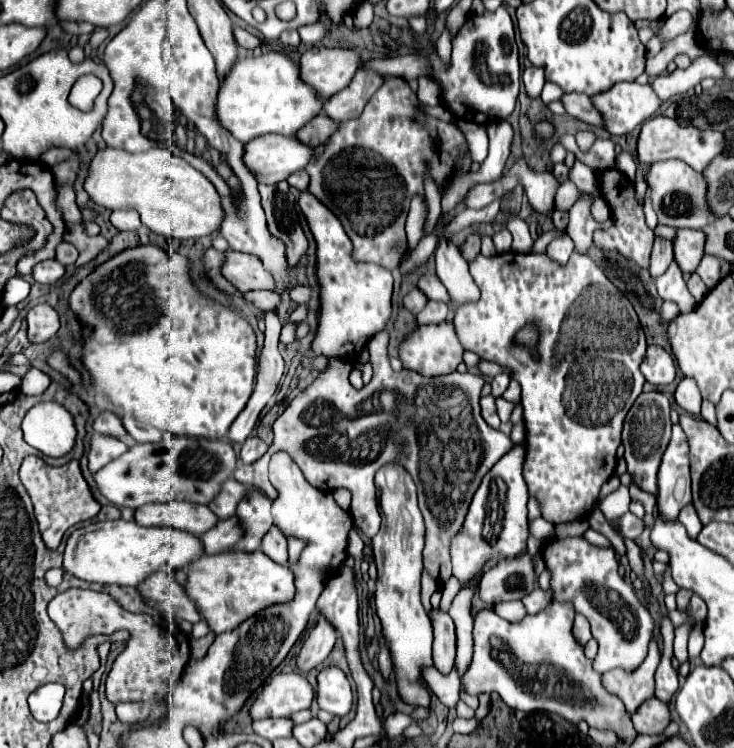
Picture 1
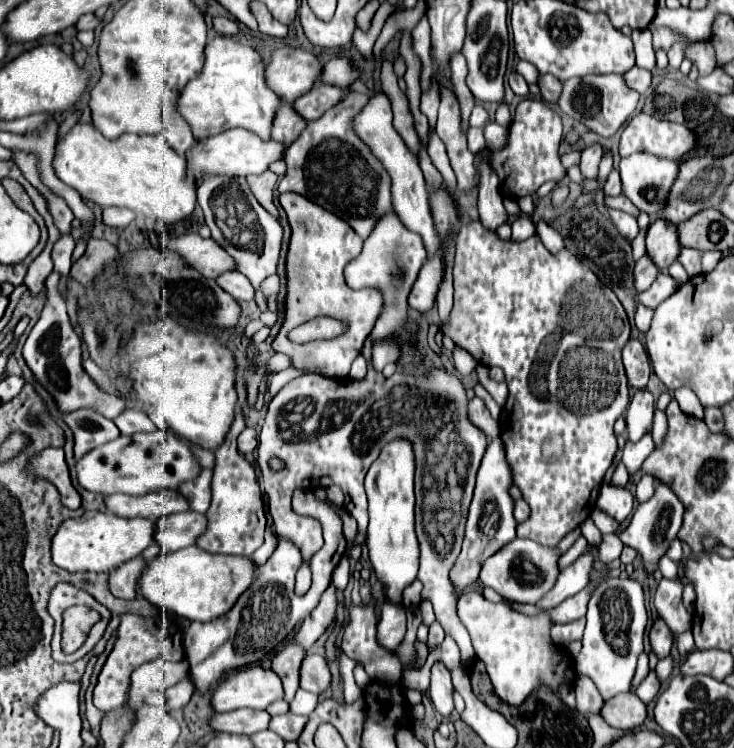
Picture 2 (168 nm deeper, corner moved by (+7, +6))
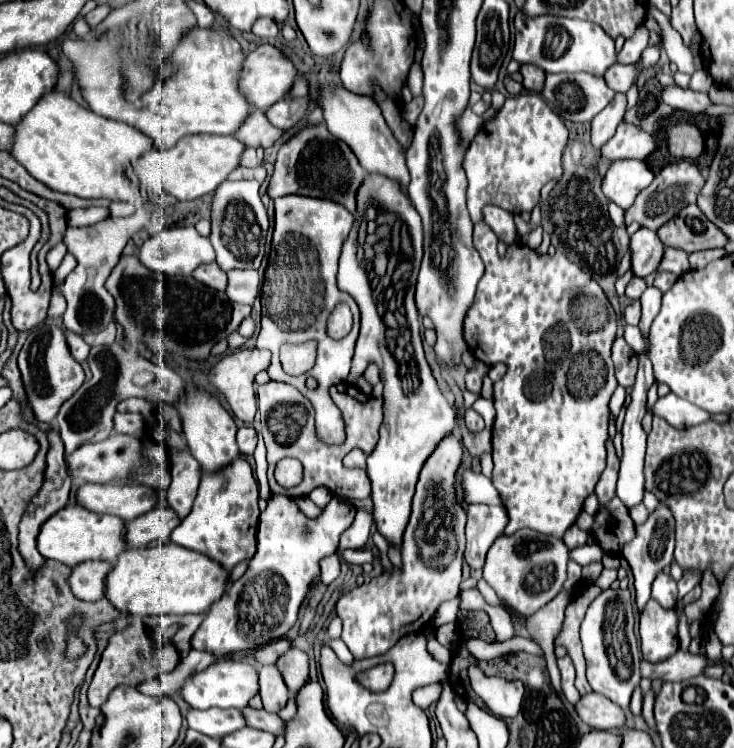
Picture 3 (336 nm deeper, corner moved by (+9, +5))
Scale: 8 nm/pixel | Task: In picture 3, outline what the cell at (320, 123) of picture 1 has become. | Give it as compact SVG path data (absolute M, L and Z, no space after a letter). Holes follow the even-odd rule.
M255 110L253 116L249 116L249 120L237 130L237 140L241 140L247 146L263 146L269 148L273 146L281 136L285 134L285 130L281 132L281 128L273 126L265 114L265 110Z

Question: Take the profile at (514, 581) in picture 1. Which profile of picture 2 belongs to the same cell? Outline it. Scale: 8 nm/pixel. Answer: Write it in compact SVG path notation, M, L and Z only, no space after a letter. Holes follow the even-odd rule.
M517 537L485 561L479 579L483 585L493 587L503 599L509 599L513 603L535 605L555 585L555 579L559 575L559 557L561 551L555 547L543 547L531 539Z

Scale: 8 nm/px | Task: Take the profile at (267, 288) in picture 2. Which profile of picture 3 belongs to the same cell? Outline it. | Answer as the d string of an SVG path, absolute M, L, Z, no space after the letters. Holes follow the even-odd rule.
M241 270L241 272L227 272L229 288L227 296L239 304L253 304L255 298L261 294L261 278L257 272Z

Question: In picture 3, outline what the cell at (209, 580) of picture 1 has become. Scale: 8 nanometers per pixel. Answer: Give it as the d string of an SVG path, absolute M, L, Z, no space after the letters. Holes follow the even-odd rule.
M169 542L141 550L129 548L123 552L107 576L105 594L117 610L129 610L129 614L185 616L205 614L225 594L229 584L229 570L221 564L201 556L201 552L191 552Z

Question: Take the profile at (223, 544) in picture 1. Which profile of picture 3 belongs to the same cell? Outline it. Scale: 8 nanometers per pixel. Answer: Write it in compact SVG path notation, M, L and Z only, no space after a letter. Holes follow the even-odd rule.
M155 508L145 516L125 524L127 546L147 546L151 542L171 542L171 532L181 524L173 508Z

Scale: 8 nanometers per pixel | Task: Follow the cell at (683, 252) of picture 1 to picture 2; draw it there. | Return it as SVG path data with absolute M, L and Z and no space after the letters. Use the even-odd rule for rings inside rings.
M657 219L649 225L645 233L645 245L647 245L647 255L651 255L651 261L665 271L679 255L679 237L677 237L677 227Z

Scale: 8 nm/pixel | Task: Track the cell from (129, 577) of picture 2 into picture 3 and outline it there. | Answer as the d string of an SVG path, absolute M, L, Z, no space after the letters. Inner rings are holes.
M89 562L73 568L73 576L69 578L69 586L73 594L81 600L95 602L105 594L105 578L111 572L113 564L107 562Z

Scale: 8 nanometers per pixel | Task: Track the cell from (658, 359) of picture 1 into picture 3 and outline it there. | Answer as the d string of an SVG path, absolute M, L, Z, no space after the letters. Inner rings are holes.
M617 336L615 344L613 344L613 362L615 362L617 382L621 386L625 386L625 388L631 388L635 384L635 374L637 374L639 358L629 348L629 344L625 342L623 336Z

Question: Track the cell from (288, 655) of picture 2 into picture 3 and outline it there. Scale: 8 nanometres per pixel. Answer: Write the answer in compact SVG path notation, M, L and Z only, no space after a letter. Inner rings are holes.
M267 664L259 668L259 686L261 686L259 694L263 698L267 712L279 712L287 704L289 690L277 664Z

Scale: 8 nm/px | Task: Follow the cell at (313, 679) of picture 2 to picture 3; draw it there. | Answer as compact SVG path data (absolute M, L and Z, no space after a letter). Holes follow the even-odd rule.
M291 648L289 652L285 652L285 656L281 656L277 666L281 668L281 674L285 676L285 684L291 694L299 692L309 682L309 656L307 656L307 652Z

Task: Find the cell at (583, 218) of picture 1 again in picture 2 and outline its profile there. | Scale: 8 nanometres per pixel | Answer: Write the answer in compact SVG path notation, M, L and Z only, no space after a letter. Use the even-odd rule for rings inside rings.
M593 143L591 147L583 149L583 153L581 153L581 173L585 177L595 179L601 157L603 157L603 145L601 143Z

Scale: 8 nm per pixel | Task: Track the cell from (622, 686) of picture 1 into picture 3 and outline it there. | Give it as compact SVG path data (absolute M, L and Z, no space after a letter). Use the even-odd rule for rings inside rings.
M677 650L669 660L661 664L649 664L641 662L641 676L643 678L663 678L665 682L683 682L693 676L699 676L709 666L709 660L705 654L693 654Z

